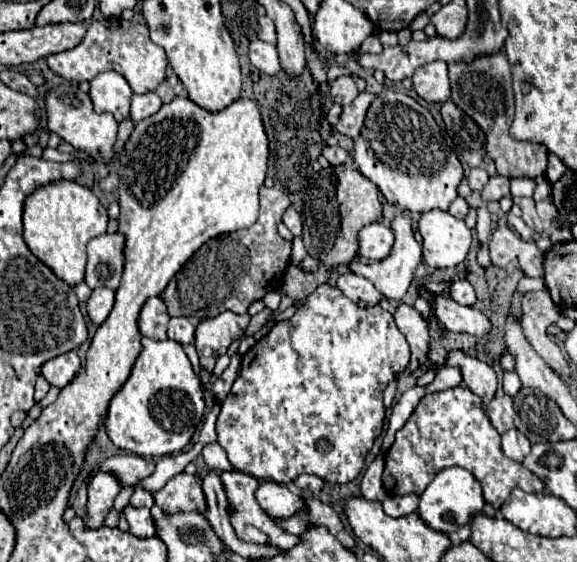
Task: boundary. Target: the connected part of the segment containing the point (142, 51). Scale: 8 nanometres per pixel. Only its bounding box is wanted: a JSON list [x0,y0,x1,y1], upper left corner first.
[47,19,167,93]

